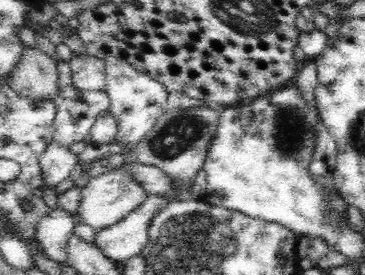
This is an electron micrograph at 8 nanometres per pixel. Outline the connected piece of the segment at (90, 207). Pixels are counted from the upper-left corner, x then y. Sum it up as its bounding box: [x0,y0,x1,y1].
[77,172,146,231]

